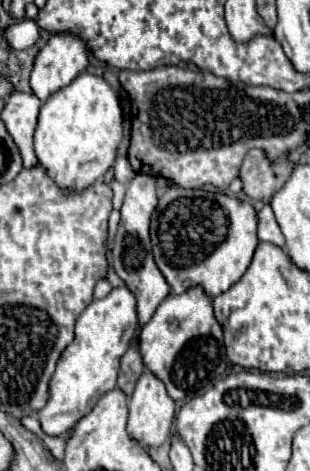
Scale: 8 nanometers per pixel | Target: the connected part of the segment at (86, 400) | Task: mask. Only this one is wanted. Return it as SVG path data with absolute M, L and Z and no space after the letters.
M127 287L113 289L105 299L93 301L77 319L75 339L61 353L49 381L49 401L37 411L41 429L47 435L63 435L85 417L95 403L117 385L119 359L127 351L137 329L135 297Z

